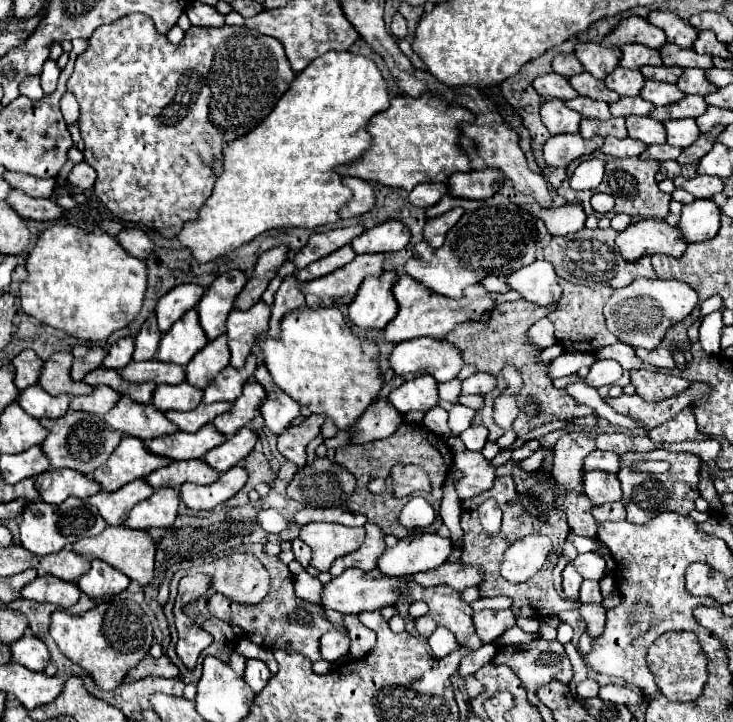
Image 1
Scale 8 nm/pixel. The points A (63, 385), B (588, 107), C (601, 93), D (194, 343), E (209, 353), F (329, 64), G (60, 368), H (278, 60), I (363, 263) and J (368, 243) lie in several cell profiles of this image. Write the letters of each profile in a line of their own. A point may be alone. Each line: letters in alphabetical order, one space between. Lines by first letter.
A G
B
C
D
E
F
H
I
J

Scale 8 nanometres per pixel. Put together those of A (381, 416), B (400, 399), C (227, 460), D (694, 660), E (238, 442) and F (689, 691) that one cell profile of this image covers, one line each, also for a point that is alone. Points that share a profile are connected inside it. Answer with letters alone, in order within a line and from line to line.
A
B
C E
D F

